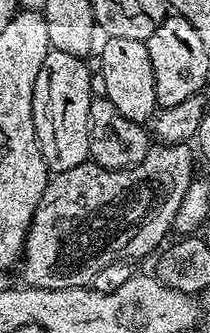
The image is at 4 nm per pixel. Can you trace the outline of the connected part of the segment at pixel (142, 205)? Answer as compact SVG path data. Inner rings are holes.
M188 143L152 145L146 153L146 157L143 157L142 161L137 164L136 167L120 168L117 171L111 171L110 169L99 167L96 163L89 161L82 165L74 165L74 169L55 172L55 174L49 178L46 189L42 193L42 201L38 201L38 209L34 213L34 217L30 221L30 229L26 233L22 262L18 267L18 271L24 274L23 282L27 284L27 286L37 287L38 289L87 287L91 284L92 278L94 278L102 268L109 267L115 263L140 259L143 255L150 254L152 250L155 252L157 248L165 242L164 234L169 234L169 232L172 231L174 213L178 213L178 205L182 205L182 197L186 197L186 189L190 189L190 185L192 184L194 172L192 172L191 150L193 151L193 148L189 146Z

